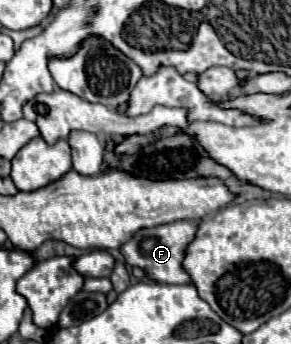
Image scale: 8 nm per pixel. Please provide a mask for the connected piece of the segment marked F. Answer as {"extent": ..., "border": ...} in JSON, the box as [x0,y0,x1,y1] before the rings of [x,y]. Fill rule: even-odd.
{"extent":[120,222,198,284],"border":[[[170,222],[164,226],[154,226],[148,230],[138,230],[132,240],[128,240],[120,250],[130,266],[138,266],[146,272],[146,276],[154,282],[164,284],[192,284],[188,274],[184,274],[182,260],[184,250],[188,248],[188,242],[196,236],[198,222]]]}

